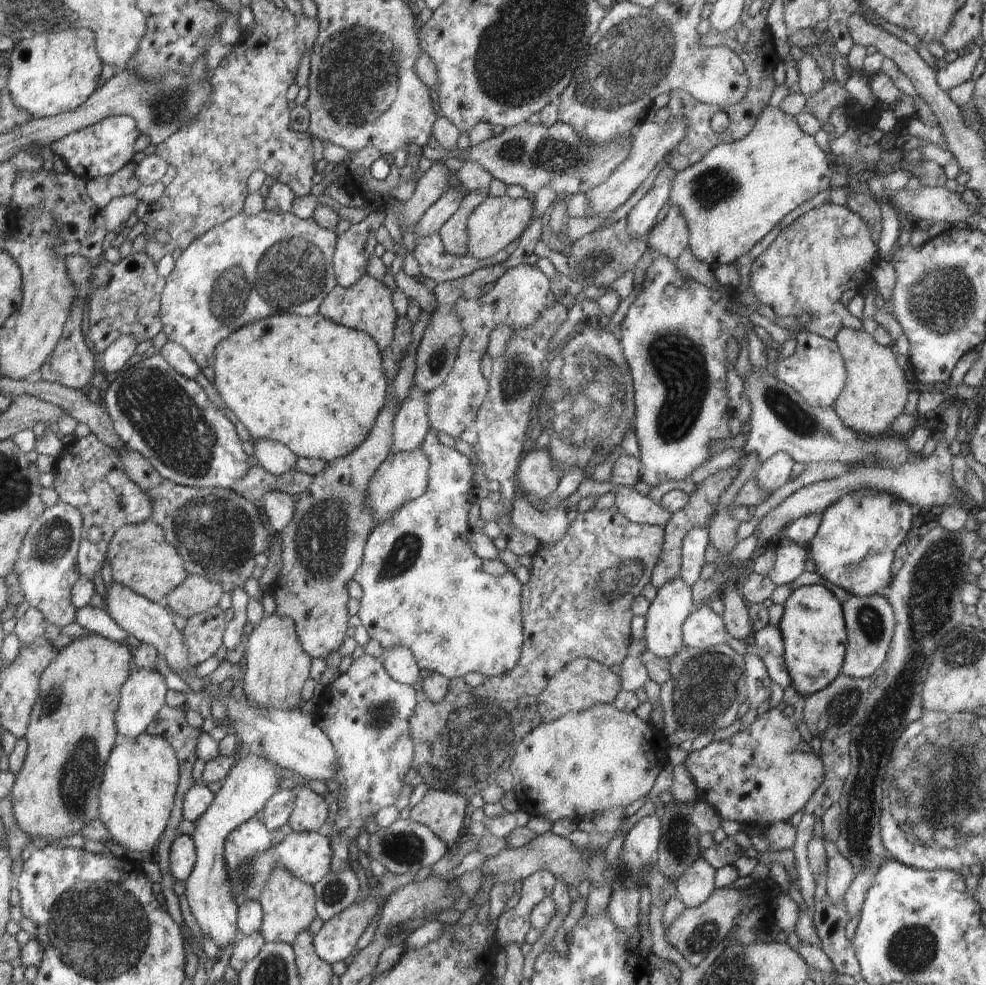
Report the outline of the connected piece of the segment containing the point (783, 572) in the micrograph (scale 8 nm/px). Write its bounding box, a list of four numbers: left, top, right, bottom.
[767,541,808,585]

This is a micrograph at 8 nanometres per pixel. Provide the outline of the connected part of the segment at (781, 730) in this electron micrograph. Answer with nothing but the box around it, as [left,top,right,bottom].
[683,707,825,824]

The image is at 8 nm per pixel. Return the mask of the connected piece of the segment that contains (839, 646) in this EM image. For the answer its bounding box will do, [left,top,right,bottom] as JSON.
[779,585,847,698]

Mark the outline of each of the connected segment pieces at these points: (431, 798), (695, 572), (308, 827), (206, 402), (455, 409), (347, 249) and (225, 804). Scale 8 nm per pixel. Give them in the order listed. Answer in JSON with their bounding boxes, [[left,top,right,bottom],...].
[[407,787,469,844],[679,528,709,586],[289,786,328,833],[103,354,250,489],[427,264,557,439],[333,211,383,286],[184,754,280,949]]

